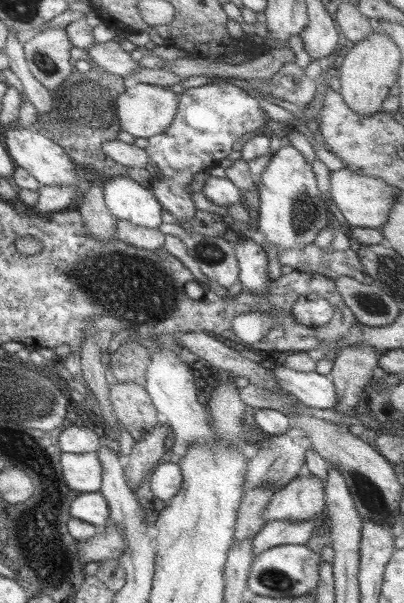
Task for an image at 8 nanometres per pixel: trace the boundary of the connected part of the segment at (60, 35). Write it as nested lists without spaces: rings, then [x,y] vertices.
[[[57,28],[38,33],[23,46],[24,59],[32,75],[48,91],[57,89],[74,70],[70,61],[72,49],[65,29]]]

